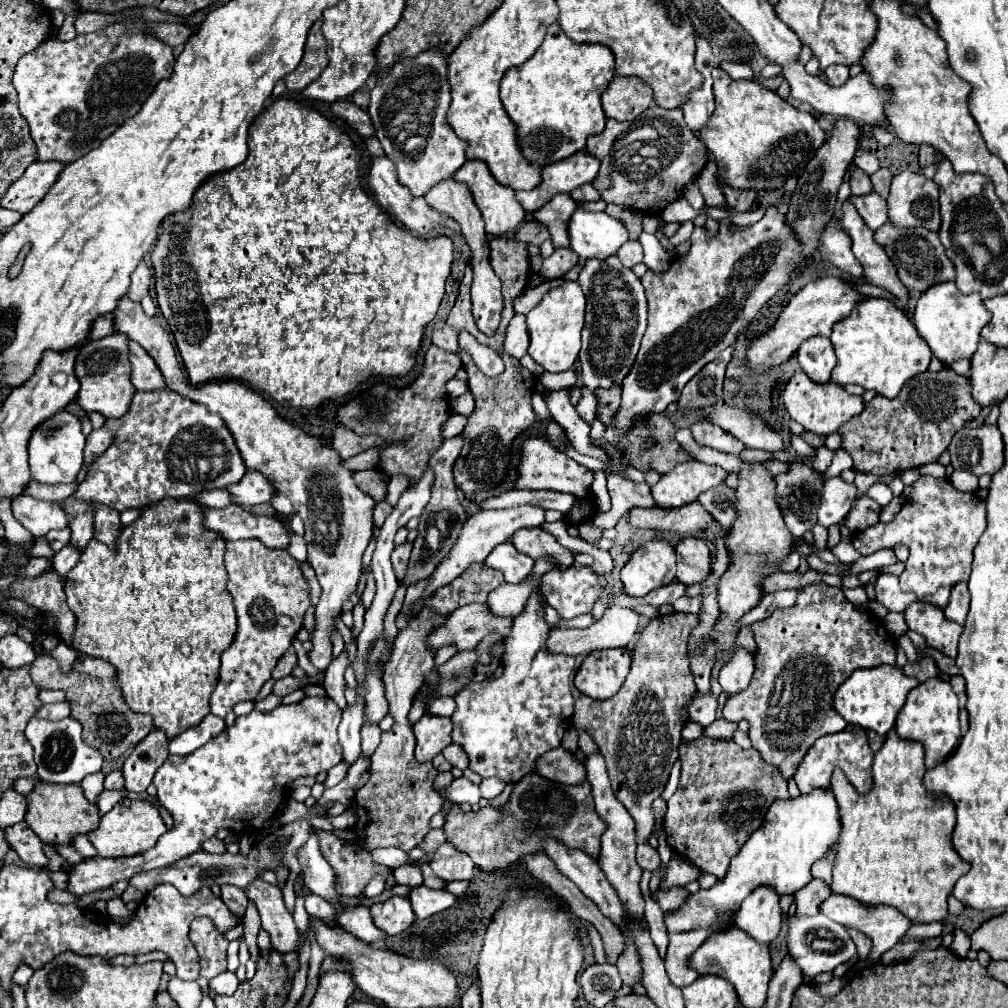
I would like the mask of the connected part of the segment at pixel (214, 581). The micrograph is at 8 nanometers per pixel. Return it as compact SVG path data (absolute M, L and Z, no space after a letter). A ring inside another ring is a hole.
M187 498L185 500L161 500L159 504L151 504L151 508L143 508L139 518L133 524L121 528L115 548L107 548L107 544L99 544L99 540L89 540L89 544L85 546L79 558L79 564L67 574L67 580L65 580L67 606L77 616L73 648L81 654L111 662L119 672L119 686L131 710L151 714L155 728L163 730L167 738L175 738L183 730L197 726L209 714L209 696L215 690L215 684L219 680L219 656L233 642L237 618L235 618L231 594L227 592L227 570L225 570L223 556L225 556L225 540L223 536L203 528L203 506L201 504L197 504L195 500L187 500Z

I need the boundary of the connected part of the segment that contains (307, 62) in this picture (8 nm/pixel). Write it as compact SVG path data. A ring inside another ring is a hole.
M317 20L309 30L303 60L299 62L299 66L293 72L289 72L285 76L287 90L301 92L303 88L307 88L313 80L317 80L321 76L327 62L329 60L325 54L325 38L321 34L321 20Z

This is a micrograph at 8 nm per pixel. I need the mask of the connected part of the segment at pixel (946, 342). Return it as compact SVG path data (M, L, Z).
M955 282L947 284L935 284L935 288L929 288L919 300L913 314L913 324L919 332L919 336L927 342L933 356L937 356L943 364L953 364L961 358L971 358L977 350L977 344L981 340L981 328L989 322L991 314L981 304L979 294L961 294L955 286Z

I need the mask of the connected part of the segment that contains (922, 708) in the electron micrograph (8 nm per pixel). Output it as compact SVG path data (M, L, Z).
M929 678L921 684L917 684L903 704L903 708L897 714L895 730L901 738L917 740L925 748L925 766L933 768L941 764L959 744L961 732L959 732L959 706L957 706L957 694L953 692L951 684L941 678Z

